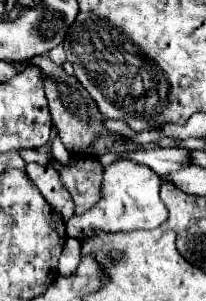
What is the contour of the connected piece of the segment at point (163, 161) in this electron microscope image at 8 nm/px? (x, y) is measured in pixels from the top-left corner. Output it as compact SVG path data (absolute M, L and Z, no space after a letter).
M156 148L156 150L136 150L136 152L122 152L120 156L112 156L112 154L104 154L100 156L100 164L108 166L112 162L116 162L118 158L128 158L136 164L144 164L150 170L154 170L160 176L166 176L170 172L176 172L180 166L188 166L188 150L180 150L180 148Z

